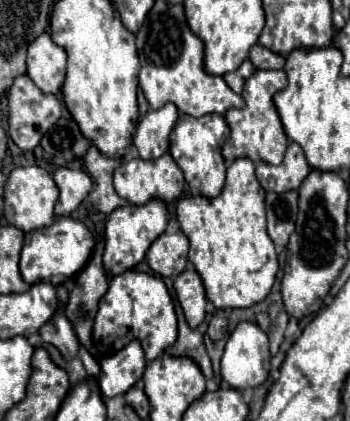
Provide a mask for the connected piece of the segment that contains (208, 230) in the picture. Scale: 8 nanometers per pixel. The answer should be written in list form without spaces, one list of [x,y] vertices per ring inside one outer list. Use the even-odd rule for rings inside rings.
[[[238,158],[228,168],[226,184],[218,198],[192,196],[178,200],[176,218],[190,240],[188,260],[192,268],[186,268],[174,280],[174,290],[190,328],[198,328],[204,322],[206,298],[218,310],[226,310],[254,306],[270,294],[278,274],[278,256],[266,232],[264,190],[256,180],[252,160]]]

